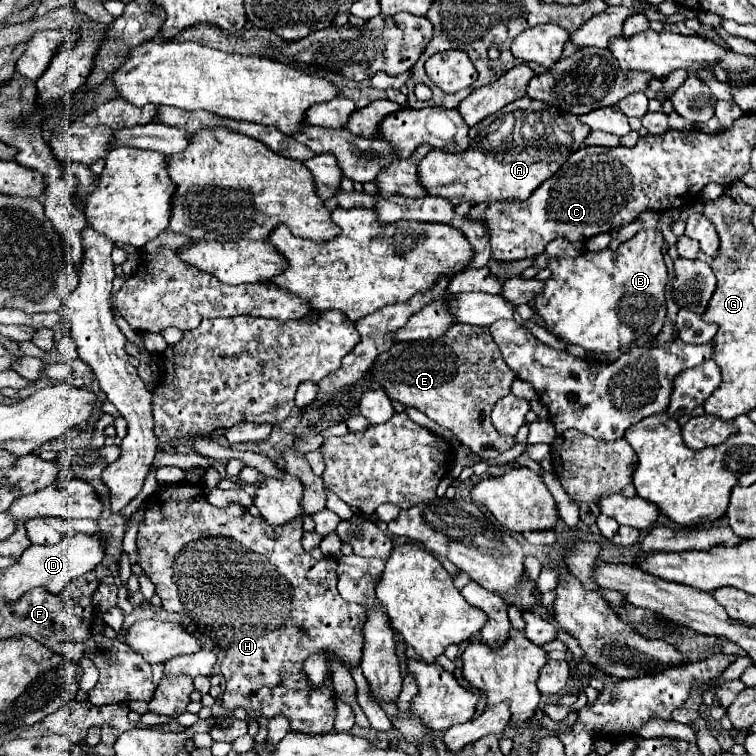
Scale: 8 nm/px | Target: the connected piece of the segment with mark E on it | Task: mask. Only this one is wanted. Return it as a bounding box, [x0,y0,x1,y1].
[371,325,515,459]

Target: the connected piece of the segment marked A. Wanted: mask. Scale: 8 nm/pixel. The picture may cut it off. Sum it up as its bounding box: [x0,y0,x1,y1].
[417,97,591,207]

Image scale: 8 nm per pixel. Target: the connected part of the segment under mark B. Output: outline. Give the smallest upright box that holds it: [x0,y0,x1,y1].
[535,229,667,353]

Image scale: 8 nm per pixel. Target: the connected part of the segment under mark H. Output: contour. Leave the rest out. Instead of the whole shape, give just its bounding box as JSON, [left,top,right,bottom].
[137,483,365,733]

